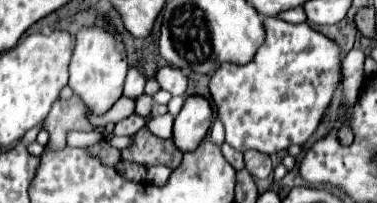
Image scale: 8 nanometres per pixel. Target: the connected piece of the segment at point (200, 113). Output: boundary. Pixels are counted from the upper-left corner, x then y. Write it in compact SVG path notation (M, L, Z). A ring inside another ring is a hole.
M201 95L187 97L183 109L175 117L173 143L181 151L193 151L207 135L211 127L211 117L213 117L213 111L205 97Z

